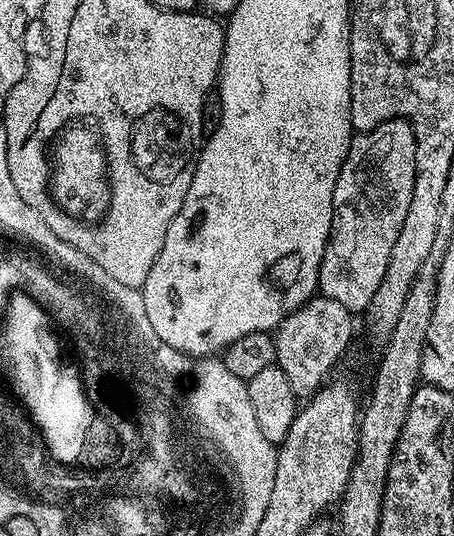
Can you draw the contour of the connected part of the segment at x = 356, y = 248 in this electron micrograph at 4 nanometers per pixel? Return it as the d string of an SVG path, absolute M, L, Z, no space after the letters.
M391 119L369 131L353 134L348 156L334 185L332 228L320 266L319 294L330 297L330 301L339 301L353 313L367 312L378 285L382 285L386 277L394 241L398 241L398 233L402 233L402 221L406 221L410 197L414 197L415 180L416 138L414 129L406 120Z

